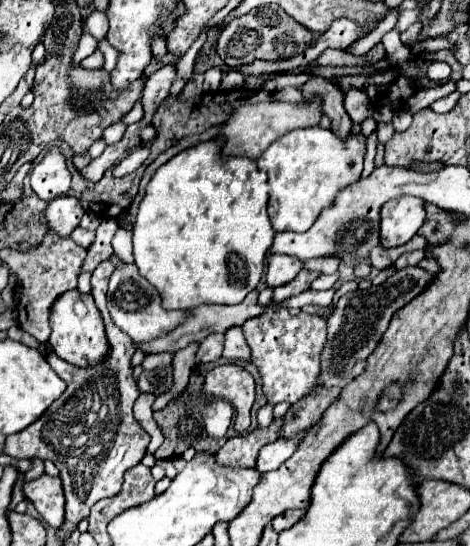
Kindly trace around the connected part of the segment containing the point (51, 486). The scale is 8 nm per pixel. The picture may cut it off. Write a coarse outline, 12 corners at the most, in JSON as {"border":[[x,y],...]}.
{"border":[[41,474],[23,494],[51,528],[63,524],[61,478]]}

